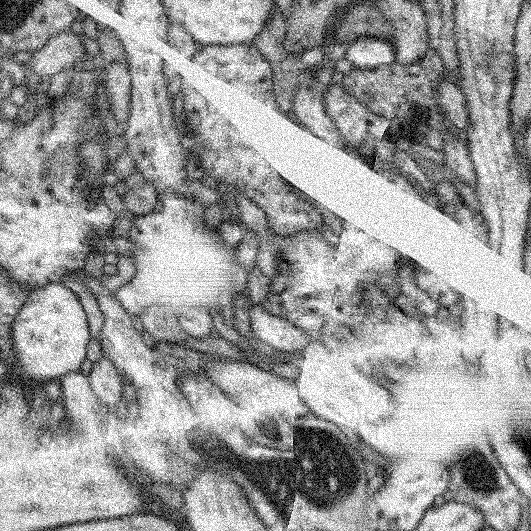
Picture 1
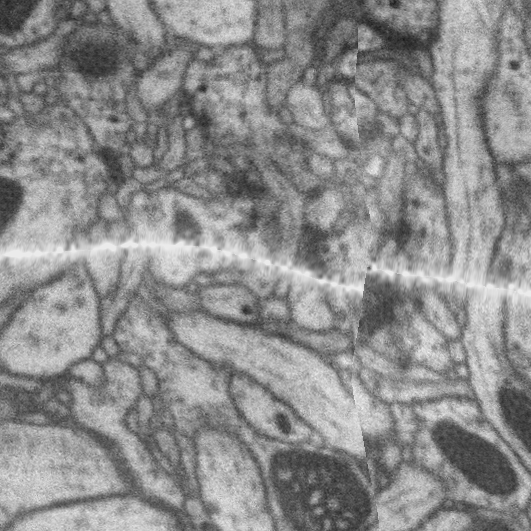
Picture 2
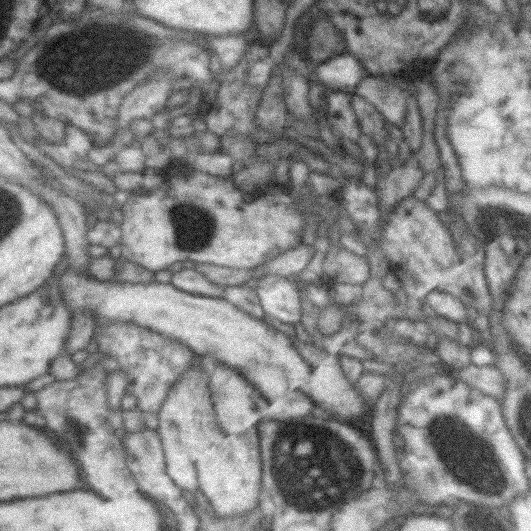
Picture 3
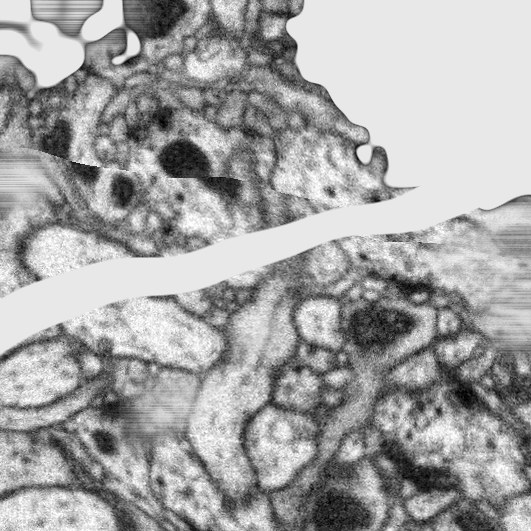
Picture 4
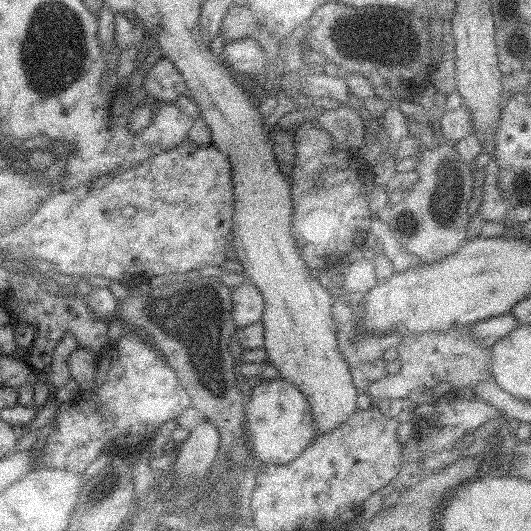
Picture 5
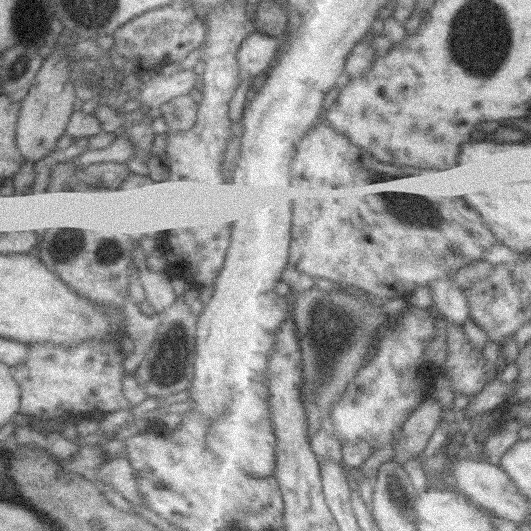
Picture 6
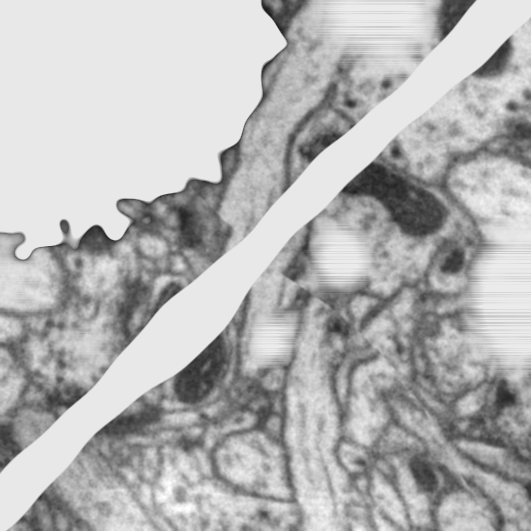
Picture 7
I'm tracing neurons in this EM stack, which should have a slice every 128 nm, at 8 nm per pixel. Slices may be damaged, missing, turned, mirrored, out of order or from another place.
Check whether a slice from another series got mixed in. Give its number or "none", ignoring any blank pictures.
none

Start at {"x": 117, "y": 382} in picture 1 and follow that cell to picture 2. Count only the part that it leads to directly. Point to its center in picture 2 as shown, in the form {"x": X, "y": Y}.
{"x": 104, "y": 411}

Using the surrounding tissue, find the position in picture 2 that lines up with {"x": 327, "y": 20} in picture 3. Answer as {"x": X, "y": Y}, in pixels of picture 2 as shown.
{"x": 328, "y": 16}

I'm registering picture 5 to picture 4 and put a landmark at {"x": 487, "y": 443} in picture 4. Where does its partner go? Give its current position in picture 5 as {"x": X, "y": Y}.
{"x": 71, "y": 424}

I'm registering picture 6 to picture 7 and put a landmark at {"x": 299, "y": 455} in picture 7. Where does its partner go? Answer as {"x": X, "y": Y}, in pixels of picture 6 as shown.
{"x": 278, "y": 440}

